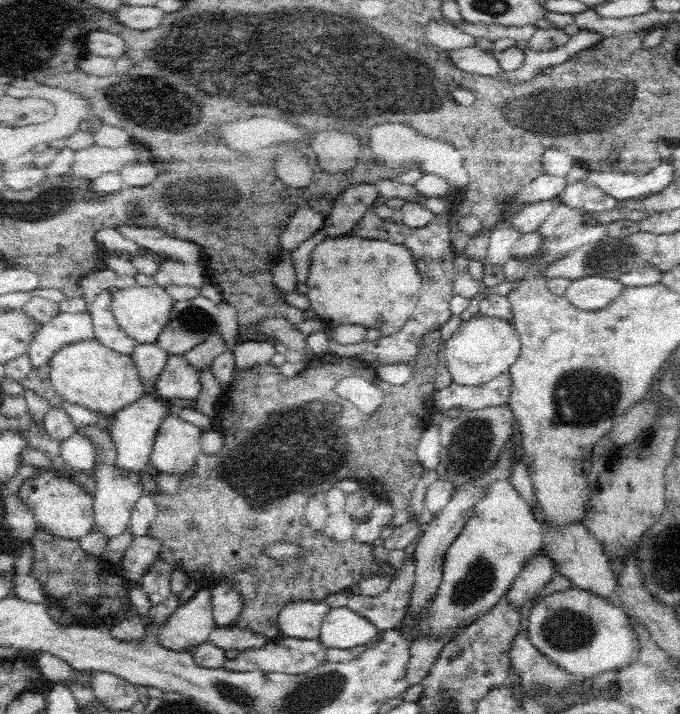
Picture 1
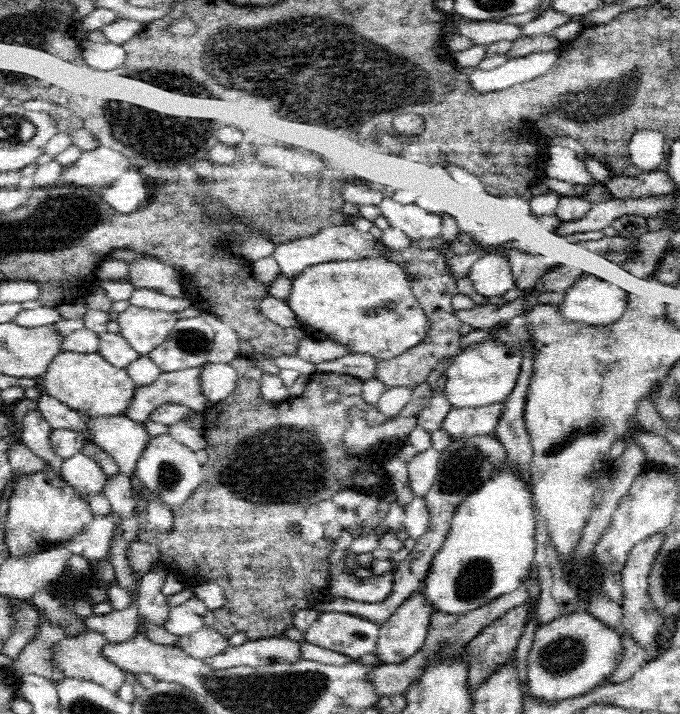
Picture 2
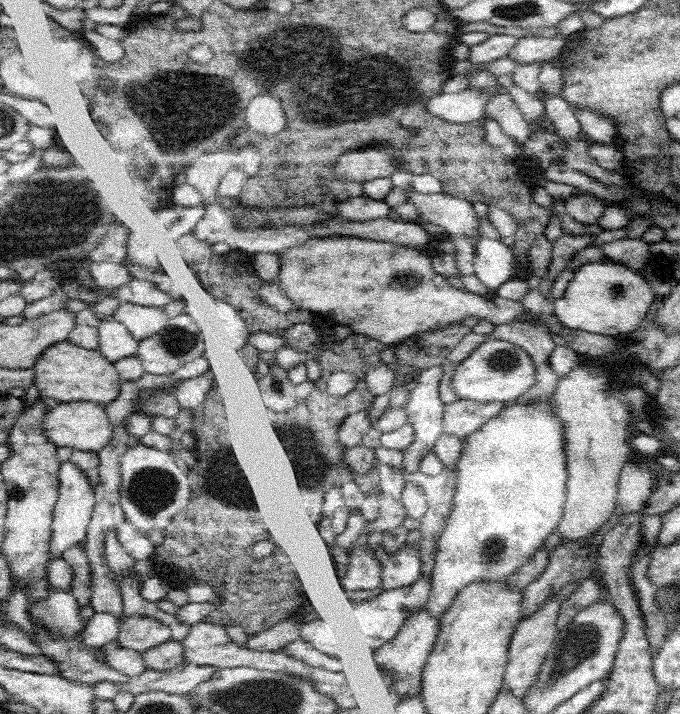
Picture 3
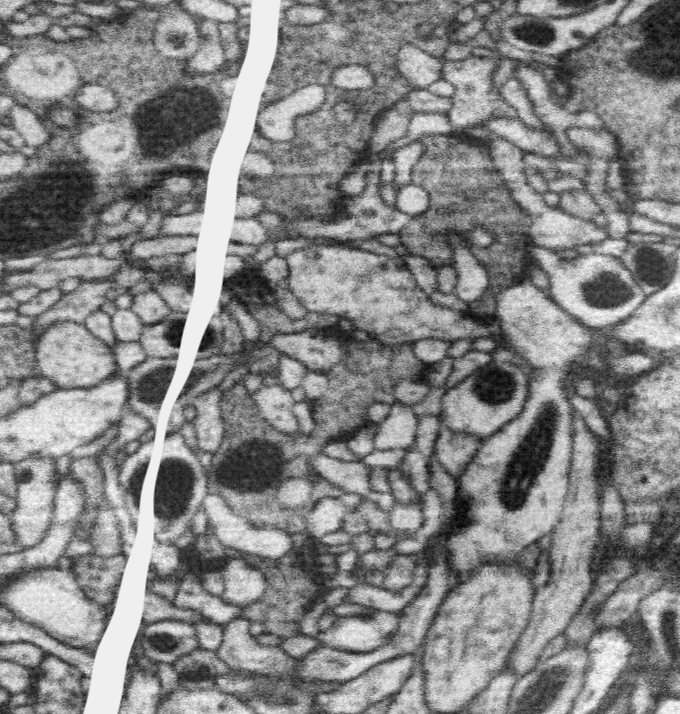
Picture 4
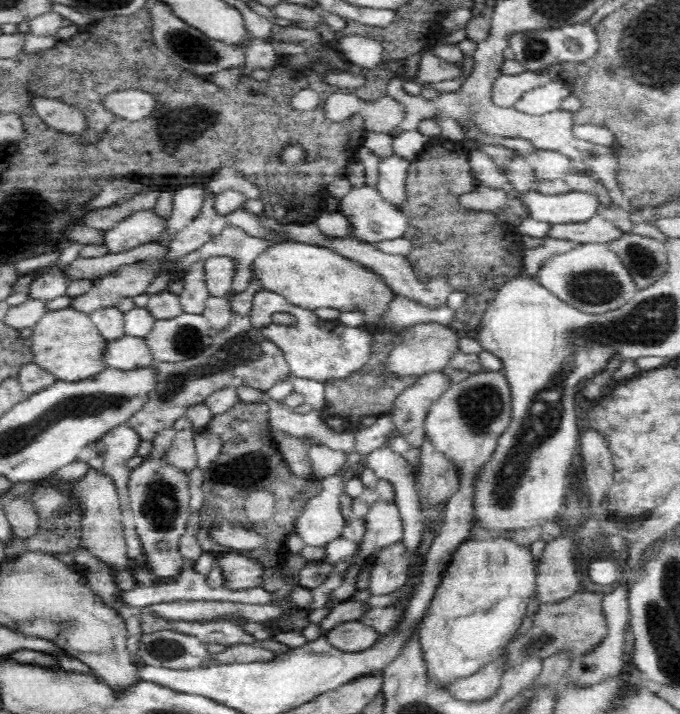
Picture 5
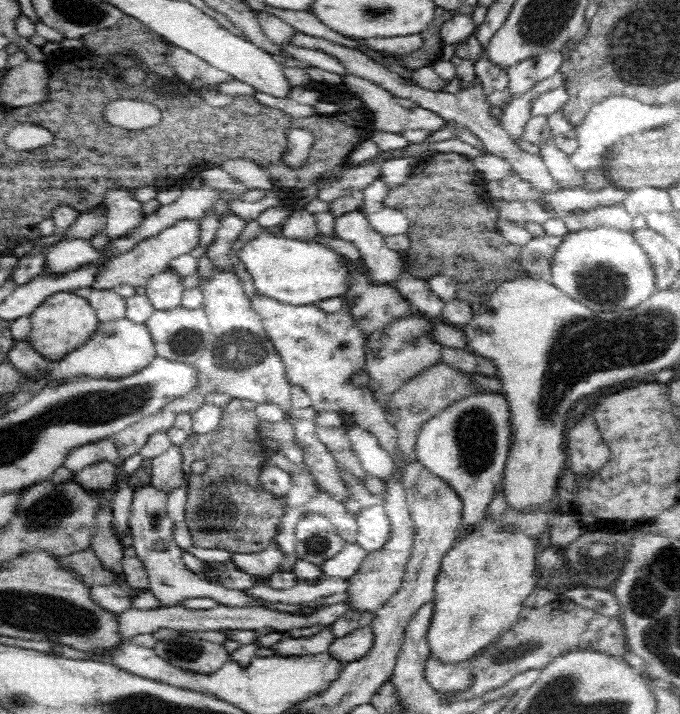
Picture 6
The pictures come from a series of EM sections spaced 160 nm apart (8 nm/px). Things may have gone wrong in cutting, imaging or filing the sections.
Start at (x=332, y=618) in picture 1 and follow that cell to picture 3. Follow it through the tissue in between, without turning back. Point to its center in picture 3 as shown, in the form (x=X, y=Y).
(x=369, y=623)

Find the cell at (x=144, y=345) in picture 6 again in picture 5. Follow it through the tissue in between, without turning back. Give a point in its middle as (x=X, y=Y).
(x=131, y=353)

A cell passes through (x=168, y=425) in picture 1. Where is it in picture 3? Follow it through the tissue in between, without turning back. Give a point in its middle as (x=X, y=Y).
(x=153, y=487)

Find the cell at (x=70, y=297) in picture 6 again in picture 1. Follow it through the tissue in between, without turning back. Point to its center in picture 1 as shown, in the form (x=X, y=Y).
(x=88, y=375)

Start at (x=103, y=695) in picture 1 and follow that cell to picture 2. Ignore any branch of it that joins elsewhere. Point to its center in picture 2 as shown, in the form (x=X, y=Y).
(x=78, y=656)

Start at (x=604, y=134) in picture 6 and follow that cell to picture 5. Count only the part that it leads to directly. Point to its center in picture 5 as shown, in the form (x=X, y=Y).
(x=548, y=165)

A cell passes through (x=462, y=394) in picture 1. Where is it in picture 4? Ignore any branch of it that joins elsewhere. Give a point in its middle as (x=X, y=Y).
(x=455, y=448)

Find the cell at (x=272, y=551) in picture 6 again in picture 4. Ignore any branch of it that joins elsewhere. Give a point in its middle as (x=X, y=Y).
(x=243, y=582)

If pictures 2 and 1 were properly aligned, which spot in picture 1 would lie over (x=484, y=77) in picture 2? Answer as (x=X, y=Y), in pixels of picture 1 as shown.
(x=490, y=86)

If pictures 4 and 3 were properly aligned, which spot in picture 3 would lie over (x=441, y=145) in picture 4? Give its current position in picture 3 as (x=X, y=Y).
(x=446, y=136)

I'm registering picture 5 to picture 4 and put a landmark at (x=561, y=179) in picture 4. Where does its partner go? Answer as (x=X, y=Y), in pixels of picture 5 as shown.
(x=551, y=177)

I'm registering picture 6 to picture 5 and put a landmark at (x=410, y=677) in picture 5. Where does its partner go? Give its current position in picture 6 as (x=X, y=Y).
(x=409, y=677)

